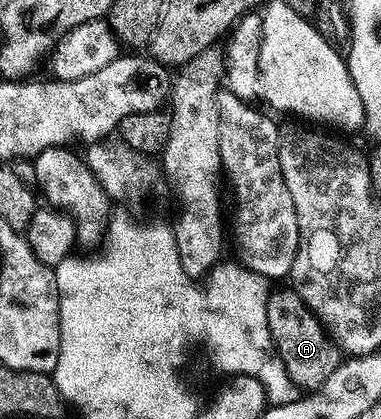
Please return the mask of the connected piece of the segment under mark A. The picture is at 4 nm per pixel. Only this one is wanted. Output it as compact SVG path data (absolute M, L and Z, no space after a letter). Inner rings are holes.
M292 287L280 289L277 293L276 290L269 292L266 315L270 335L293 384L304 391L318 390L326 379L330 379L342 360L342 350L333 341L332 334Z

